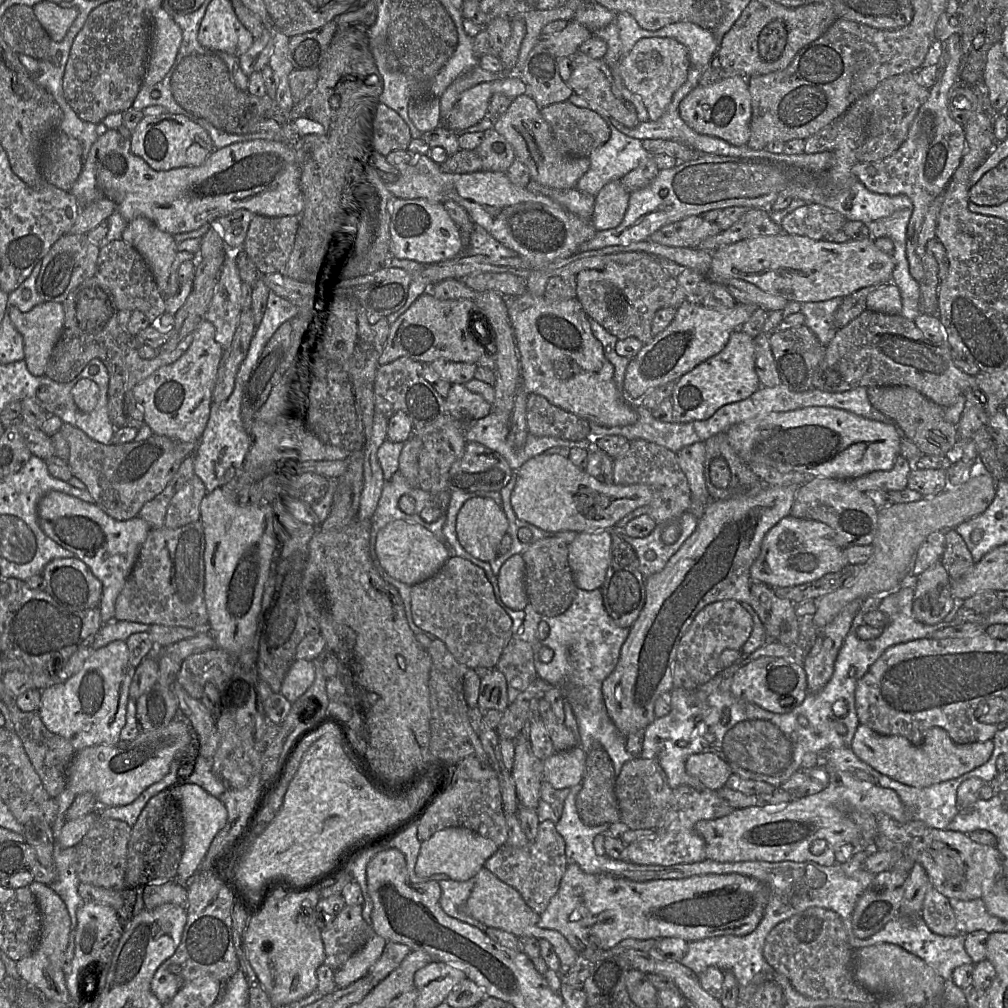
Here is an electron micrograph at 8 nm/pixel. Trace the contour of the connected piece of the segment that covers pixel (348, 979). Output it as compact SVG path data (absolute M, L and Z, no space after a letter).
M374 934L361 949L334 972L337 988L346 987L365 976L381 956L386 943L383 937Z

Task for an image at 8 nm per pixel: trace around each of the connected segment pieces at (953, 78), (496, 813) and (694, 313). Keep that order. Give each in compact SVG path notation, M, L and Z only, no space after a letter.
M954 33L941 43L937 82L930 89L928 99L910 125L903 144L893 154L880 161L856 163L852 168L853 175L869 191L889 196L906 195L912 201L914 209L906 233L907 257L910 274L919 283L925 275L922 260L917 253L924 218L934 199L947 188L966 151L964 127L956 122L948 111L949 93L960 83L961 57L961 37L959 33Z
M474 756L466 757L446 773L436 800L422 816L422 820L419 821L418 839L421 842L429 840L436 832L449 827L465 827L471 829L481 836L493 840L499 847L506 844L508 828L497 773L491 766L484 765Z
M689 298L677 309L671 324L630 359L625 373L623 392L631 401L639 401L651 389L676 381L697 365L721 352L731 333L739 329L757 310L752 304L737 303L728 310L707 308Z

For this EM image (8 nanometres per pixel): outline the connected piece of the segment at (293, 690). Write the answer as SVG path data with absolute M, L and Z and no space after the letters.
M295 660L284 678L280 693L293 704L312 686L315 677L313 661Z

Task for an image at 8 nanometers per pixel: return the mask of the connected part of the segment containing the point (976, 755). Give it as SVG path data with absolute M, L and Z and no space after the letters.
M859 724L852 740L852 750L859 759L880 773L912 787L927 787L958 778L986 763L993 748L992 740L957 744L940 727L928 729L919 746L903 736L882 735L863 724Z

